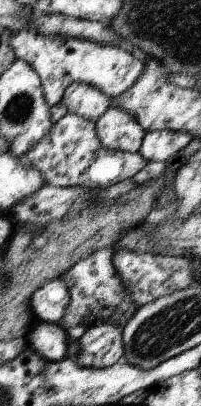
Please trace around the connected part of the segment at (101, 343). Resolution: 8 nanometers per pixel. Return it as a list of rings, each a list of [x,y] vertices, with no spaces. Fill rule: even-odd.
[[[106,320],[88,327],[78,340],[80,364],[86,368],[107,368],[121,362],[125,352],[124,327]]]

